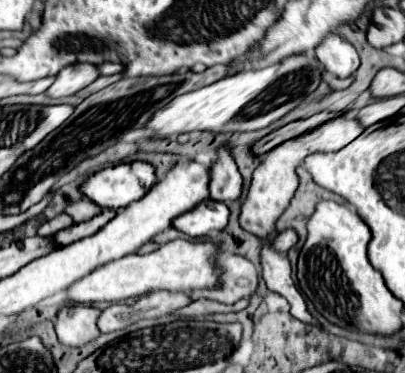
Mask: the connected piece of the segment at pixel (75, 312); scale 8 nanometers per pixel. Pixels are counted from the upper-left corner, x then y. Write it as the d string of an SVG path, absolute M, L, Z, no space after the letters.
M68 305L62 307L56 315L56 335L60 343L70 345L70 347L80 347L90 343L100 335L98 331L98 317L100 309L92 305Z

